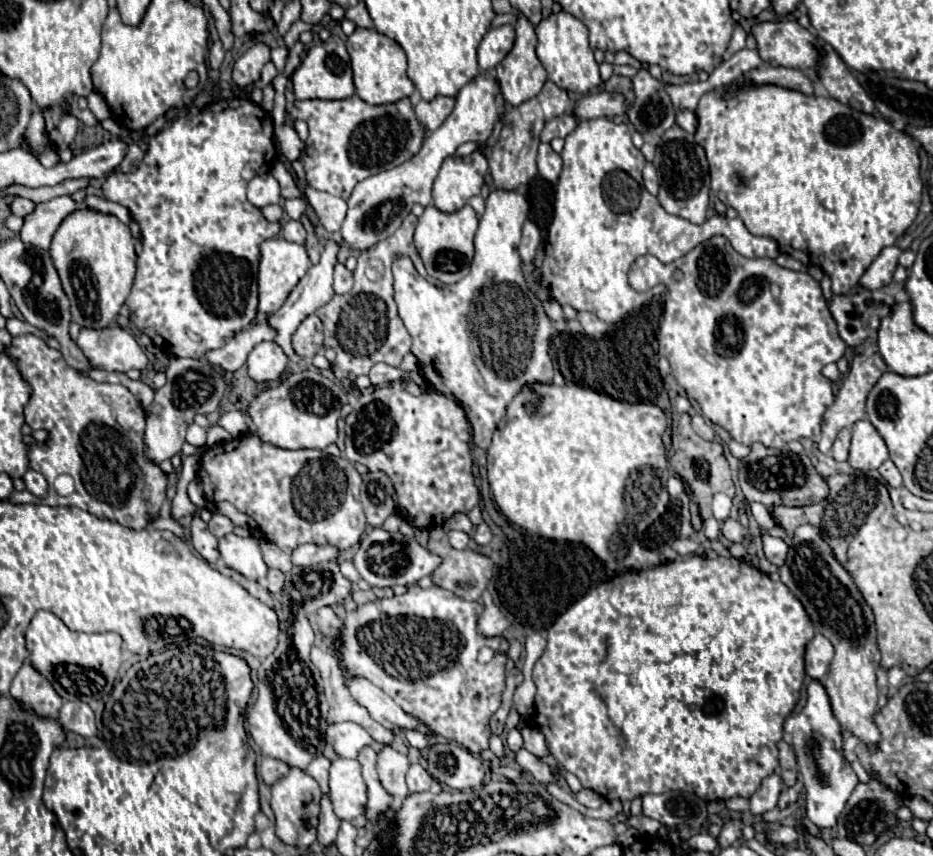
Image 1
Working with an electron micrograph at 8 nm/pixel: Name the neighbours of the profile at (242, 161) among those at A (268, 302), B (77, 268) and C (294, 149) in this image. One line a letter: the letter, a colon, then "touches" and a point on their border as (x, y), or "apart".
A: touches (258, 271)
B: touches (132, 282)
C: touches (275, 141)

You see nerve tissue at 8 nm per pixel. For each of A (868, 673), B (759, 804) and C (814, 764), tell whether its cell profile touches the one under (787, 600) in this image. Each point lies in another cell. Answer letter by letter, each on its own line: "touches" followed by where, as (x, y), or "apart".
A: touches (800, 603)
B: touches (760, 783)
C: touches (784, 722)

